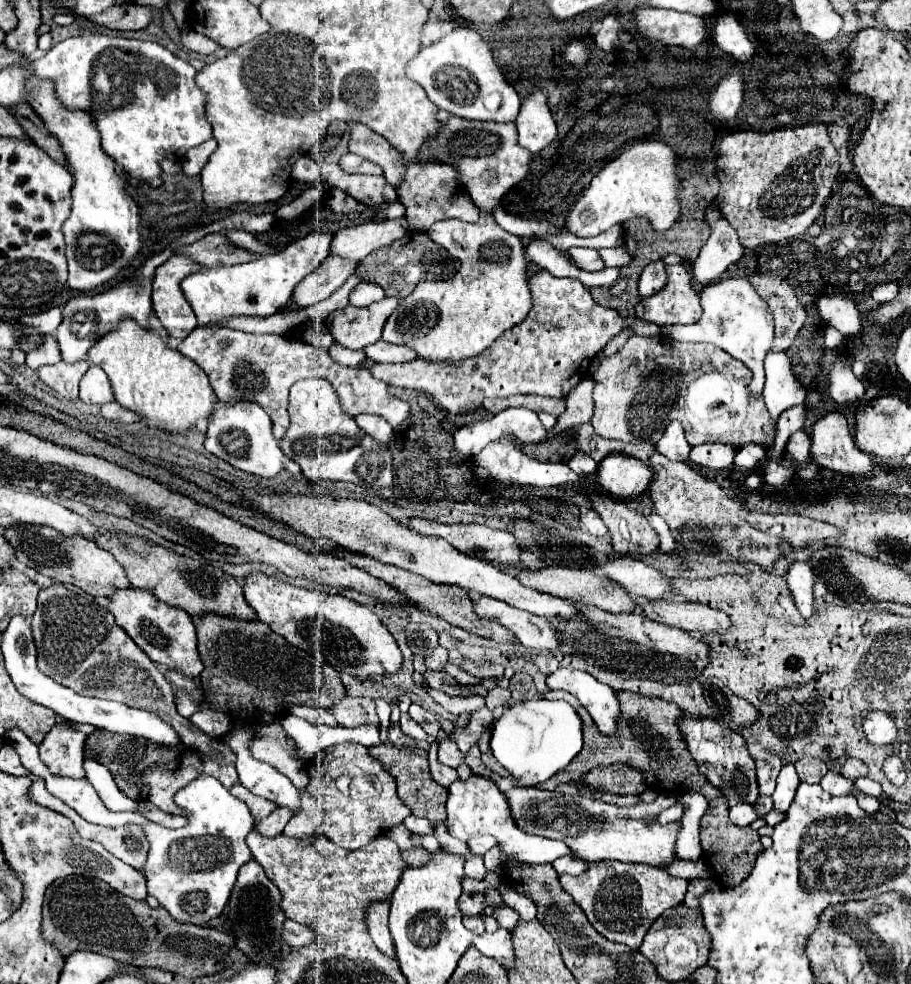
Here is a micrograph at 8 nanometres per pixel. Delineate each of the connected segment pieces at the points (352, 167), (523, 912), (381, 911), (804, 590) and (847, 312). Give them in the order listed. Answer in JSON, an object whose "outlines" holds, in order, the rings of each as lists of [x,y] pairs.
{"outlines":[[[[345,154],[339,162],[339,166],[347,172],[347,174],[373,174],[373,176],[381,176],[383,170],[379,170],[379,166],[375,166],[373,162],[367,162],[355,154]]],[[[505,884],[499,888],[499,892],[501,892],[503,902],[505,902],[507,906],[511,906],[513,910],[517,910],[523,920],[533,920],[533,918],[535,918],[537,908],[535,908],[535,904],[533,904],[527,896],[521,896],[519,892],[511,890],[511,888],[505,886]]],[[[389,900],[373,902],[365,914],[367,928],[369,928],[369,934],[375,942],[375,946],[379,950],[383,950],[383,954],[387,954],[389,958],[395,958],[395,944],[389,934],[387,918],[389,918]]],[[[793,562],[785,574],[787,588],[803,618],[813,616],[813,584],[815,576],[807,562]]],[[[823,296],[819,298],[817,308],[821,318],[845,336],[851,336],[860,330],[859,310],[855,308],[853,300],[841,296]]]]}

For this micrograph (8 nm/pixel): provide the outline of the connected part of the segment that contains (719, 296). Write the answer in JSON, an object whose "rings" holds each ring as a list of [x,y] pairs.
{"rings":[[[727,278],[727,280],[711,282],[703,288],[699,296],[703,308],[703,316],[699,318],[699,322],[685,328],[663,328],[661,332],[679,342],[711,342],[713,346],[719,346],[725,352],[729,352],[733,358],[741,360],[753,372],[753,380],[749,384],[751,396],[759,398],[765,384],[763,358],[773,342],[771,310],[765,306],[763,298],[755,294],[753,286],[745,278]]]}

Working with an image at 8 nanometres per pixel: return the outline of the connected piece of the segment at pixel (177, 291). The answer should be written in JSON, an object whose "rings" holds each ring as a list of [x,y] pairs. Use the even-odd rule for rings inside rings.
{"rings":[[[175,254],[163,266],[157,268],[157,274],[155,274],[155,280],[153,280],[153,310],[159,316],[163,328],[169,332],[169,336],[179,338],[179,340],[187,338],[189,332],[193,332],[197,328],[197,318],[195,318],[189,302],[185,300],[185,294],[181,290],[181,280],[195,274],[199,268],[203,268],[203,266],[195,260],[191,260],[189,256]]]}

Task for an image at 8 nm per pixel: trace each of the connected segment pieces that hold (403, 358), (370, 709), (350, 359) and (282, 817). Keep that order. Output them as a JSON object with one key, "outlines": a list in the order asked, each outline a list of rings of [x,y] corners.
{"outlines":[[[[377,340],[369,346],[369,358],[375,358],[375,362],[411,362],[417,358],[417,354],[409,346]]],[[[345,696],[331,706],[339,726],[359,726],[359,724],[379,724],[375,702],[371,698],[351,698]]],[[[333,344],[329,348],[329,354],[335,362],[339,364],[345,364],[345,366],[361,366],[361,362],[365,360],[365,352],[361,350],[349,350],[349,348],[343,348],[339,344]]],[[[279,806],[267,820],[263,820],[259,824],[259,832],[265,836],[279,836],[283,832],[285,824],[291,820],[291,816],[293,816],[293,812],[289,808]]]]}

